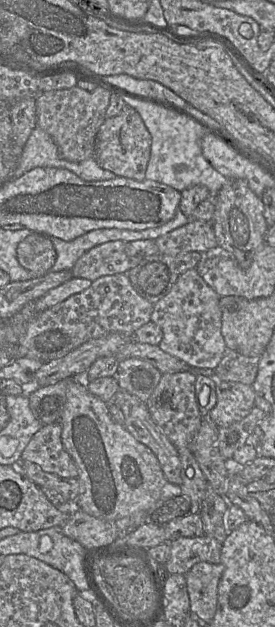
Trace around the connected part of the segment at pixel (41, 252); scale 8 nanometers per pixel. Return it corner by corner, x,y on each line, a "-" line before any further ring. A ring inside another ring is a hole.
33,232
18,244
17,260
33,278
39,278
50,272
56,251
48,236

